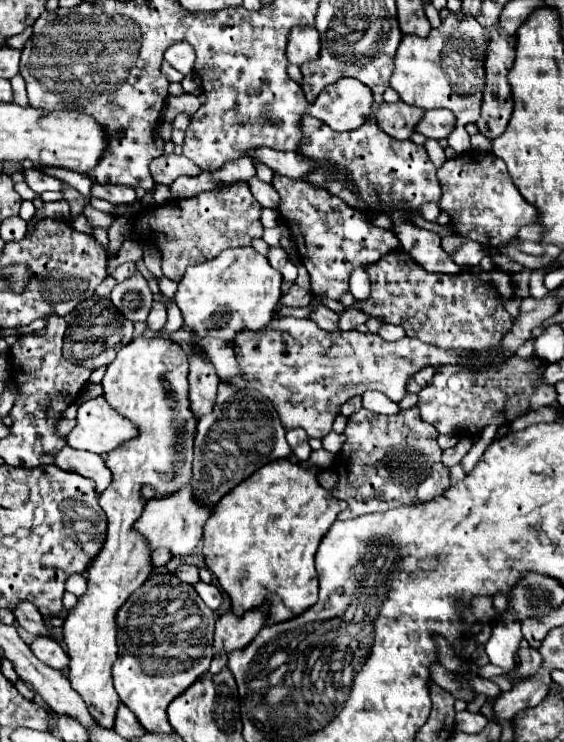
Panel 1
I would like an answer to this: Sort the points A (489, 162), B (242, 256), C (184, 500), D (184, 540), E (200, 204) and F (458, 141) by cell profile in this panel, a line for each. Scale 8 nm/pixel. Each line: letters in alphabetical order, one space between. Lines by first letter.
A
B
C D
E
F

